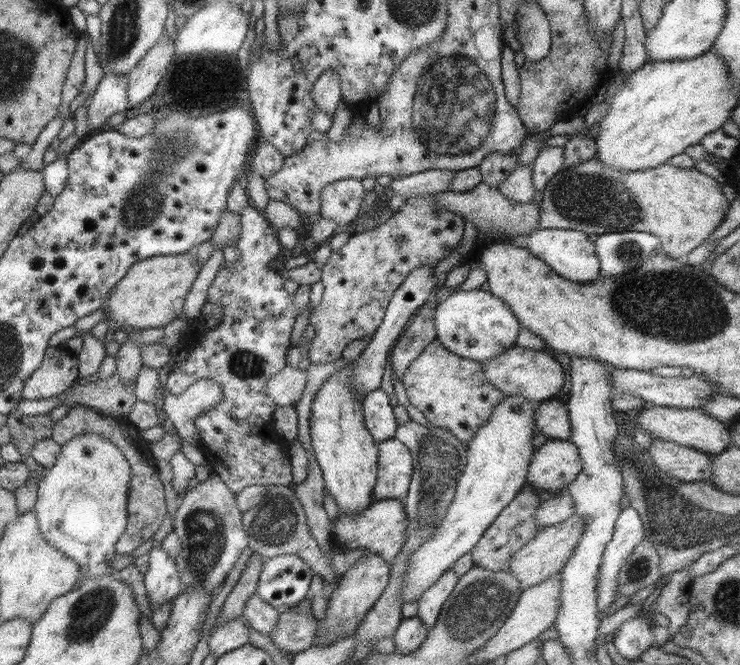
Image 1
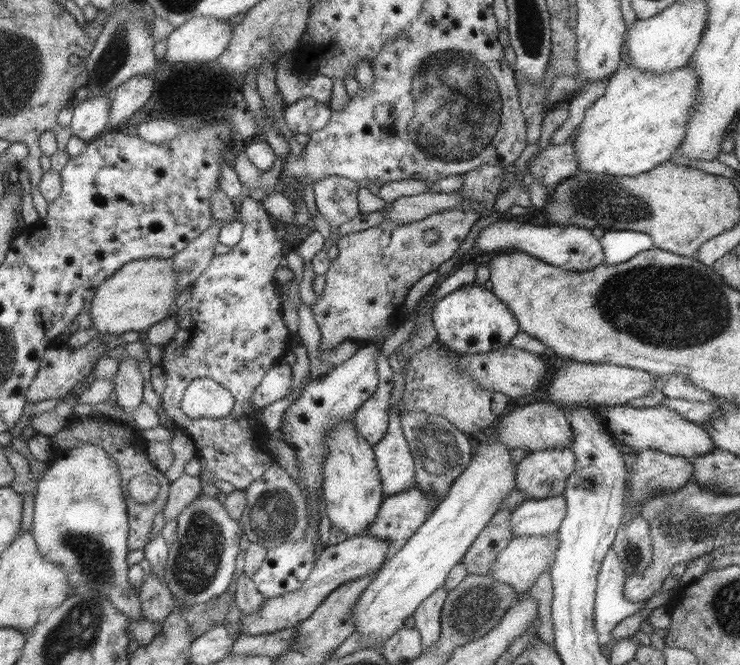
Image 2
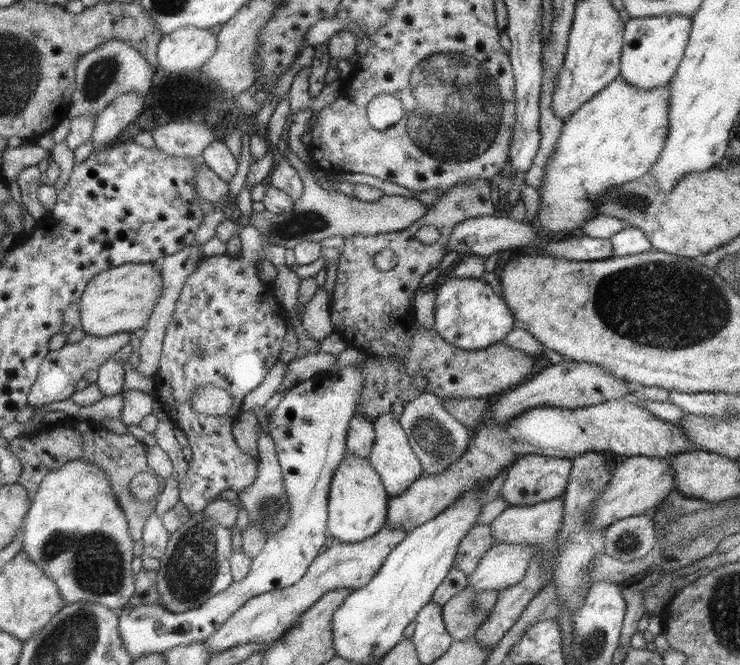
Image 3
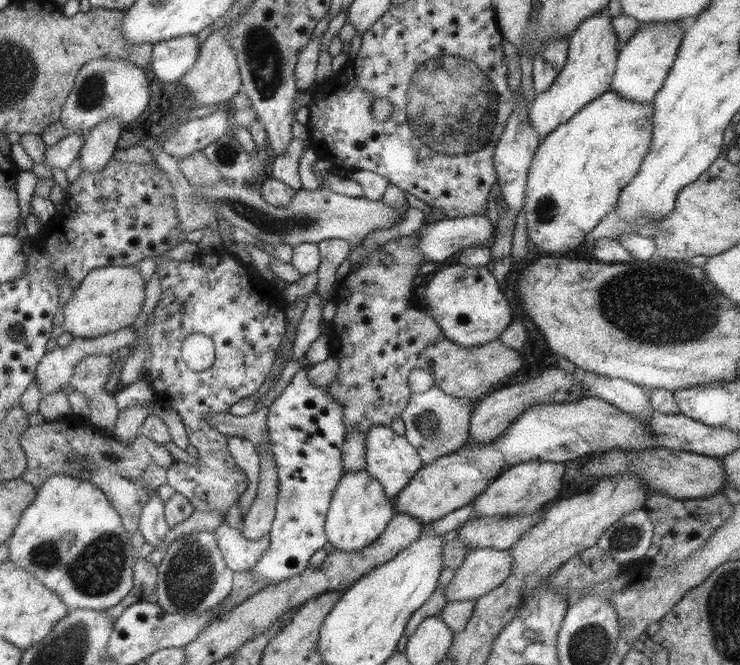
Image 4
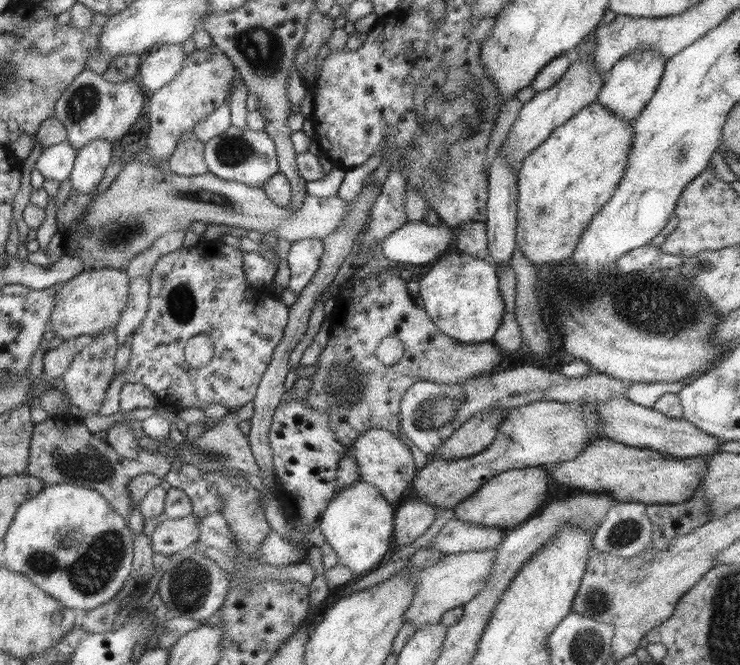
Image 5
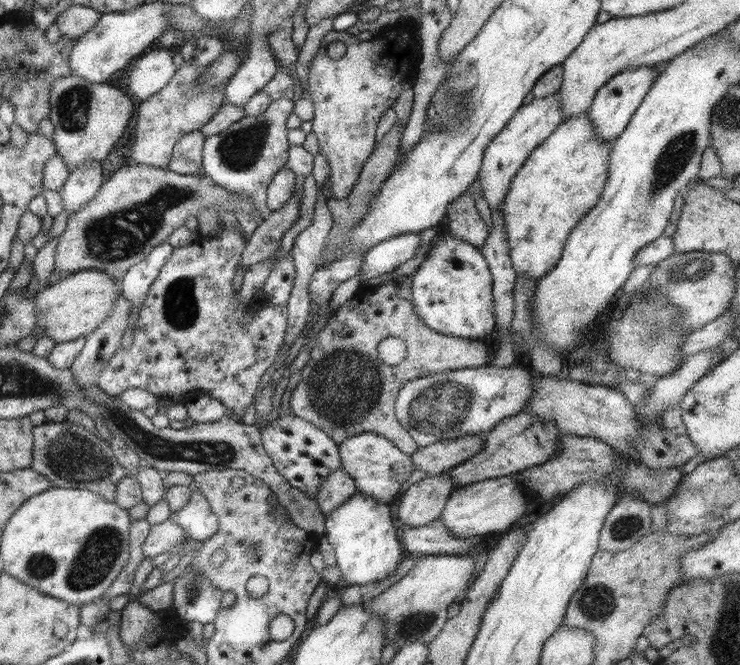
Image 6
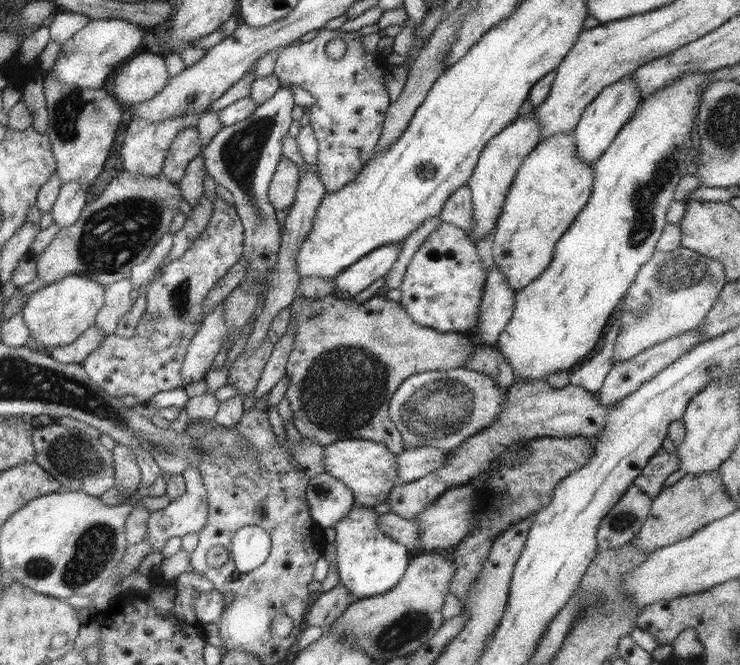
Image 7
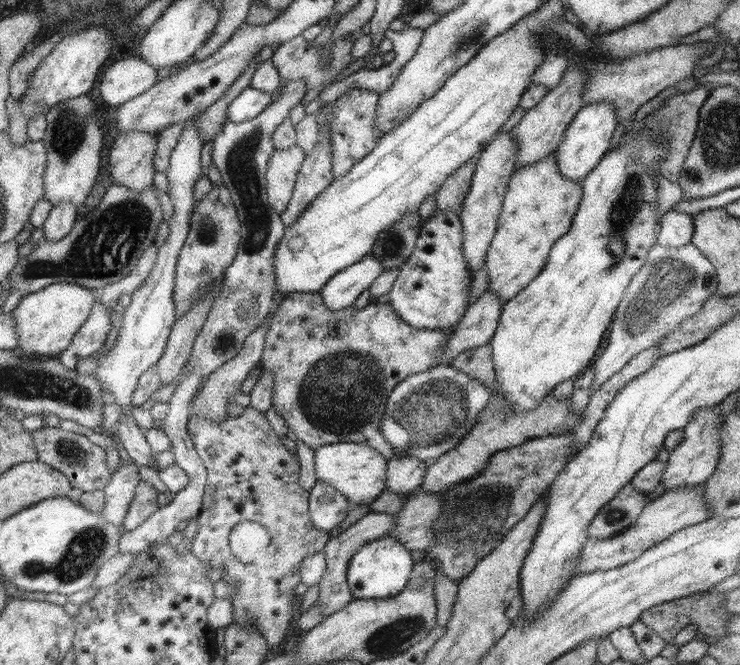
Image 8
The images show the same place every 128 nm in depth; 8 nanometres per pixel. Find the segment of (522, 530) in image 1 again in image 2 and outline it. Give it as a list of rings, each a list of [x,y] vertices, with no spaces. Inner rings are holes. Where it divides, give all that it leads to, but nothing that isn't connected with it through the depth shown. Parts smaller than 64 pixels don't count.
[[[499,508],[495,511],[489,522],[479,531],[475,541],[469,545],[461,560],[467,568],[467,574],[488,574],[497,553],[513,537],[509,530],[511,511],[513,508]]]

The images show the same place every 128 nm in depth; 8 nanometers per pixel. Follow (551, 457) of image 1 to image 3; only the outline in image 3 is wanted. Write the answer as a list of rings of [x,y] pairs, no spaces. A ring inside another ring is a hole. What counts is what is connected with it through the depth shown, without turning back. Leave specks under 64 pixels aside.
[[[525,454],[509,466],[499,491],[508,506],[531,506],[545,500],[561,497],[567,486],[572,462],[569,458],[551,458],[539,454]]]

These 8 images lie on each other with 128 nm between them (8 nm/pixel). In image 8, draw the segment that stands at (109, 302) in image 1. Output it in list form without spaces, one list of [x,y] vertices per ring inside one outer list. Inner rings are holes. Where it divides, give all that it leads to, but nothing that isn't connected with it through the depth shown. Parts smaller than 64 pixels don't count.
[[[57,282],[22,296],[11,311],[17,330],[16,350],[28,358],[56,357],[69,346],[72,336],[87,320],[91,305],[95,303],[96,293],[95,290],[77,284]]]

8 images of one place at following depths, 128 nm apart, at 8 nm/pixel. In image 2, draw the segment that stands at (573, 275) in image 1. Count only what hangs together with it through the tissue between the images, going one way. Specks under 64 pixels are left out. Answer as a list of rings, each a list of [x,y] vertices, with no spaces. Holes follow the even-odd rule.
[[[498,219],[487,226],[481,228],[477,234],[473,247],[479,252],[508,251],[517,250],[549,263],[551,266],[557,266],[562,270],[571,270],[580,272],[581,270],[592,270],[603,260],[603,251],[601,243],[595,238],[589,229],[575,225],[553,225],[538,226],[526,222],[517,222],[517,220]]]

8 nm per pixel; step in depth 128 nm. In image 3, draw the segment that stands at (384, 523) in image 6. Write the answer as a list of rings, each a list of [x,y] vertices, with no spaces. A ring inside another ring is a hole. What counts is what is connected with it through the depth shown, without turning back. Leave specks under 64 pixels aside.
[[[345,452],[329,484],[326,522],[328,535],[333,536],[337,542],[359,542],[373,536],[383,527],[389,498],[379,474],[373,470],[368,458],[359,458]]]

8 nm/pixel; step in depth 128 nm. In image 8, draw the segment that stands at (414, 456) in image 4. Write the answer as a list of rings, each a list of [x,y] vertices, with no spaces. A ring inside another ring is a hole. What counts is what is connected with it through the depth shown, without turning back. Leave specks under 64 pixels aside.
[[[357,442],[324,444],[313,449],[313,456],[316,478],[335,488],[351,505],[371,504],[385,489],[387,460],[370,446]]]

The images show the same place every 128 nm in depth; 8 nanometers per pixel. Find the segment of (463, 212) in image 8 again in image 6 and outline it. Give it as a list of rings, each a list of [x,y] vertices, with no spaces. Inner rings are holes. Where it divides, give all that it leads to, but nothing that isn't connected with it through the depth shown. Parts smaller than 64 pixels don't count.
[[[555,92],[545,98],[534,98],[531,102],[519,107],[505,126],[499,130],[499,134],[489,142],[482,155],[478,177],[483,198],[491,211],[501,207],[512,177],[519,171],[529,154],[541,145],[541,142],[544,142],[561,122],[563,122],[561,106],[559,106],[559,96]]]

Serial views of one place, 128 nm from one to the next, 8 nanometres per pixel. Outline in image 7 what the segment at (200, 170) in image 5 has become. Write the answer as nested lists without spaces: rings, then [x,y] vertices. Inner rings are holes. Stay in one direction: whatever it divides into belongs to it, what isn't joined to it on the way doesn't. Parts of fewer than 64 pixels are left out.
[[[185,127],[179,131],[171,142],[170,148],[165,152],[165,158],[160,174],[171,183],[177,183],[185,173],[188,163],[200,152],[200,143],[197,129]]]

